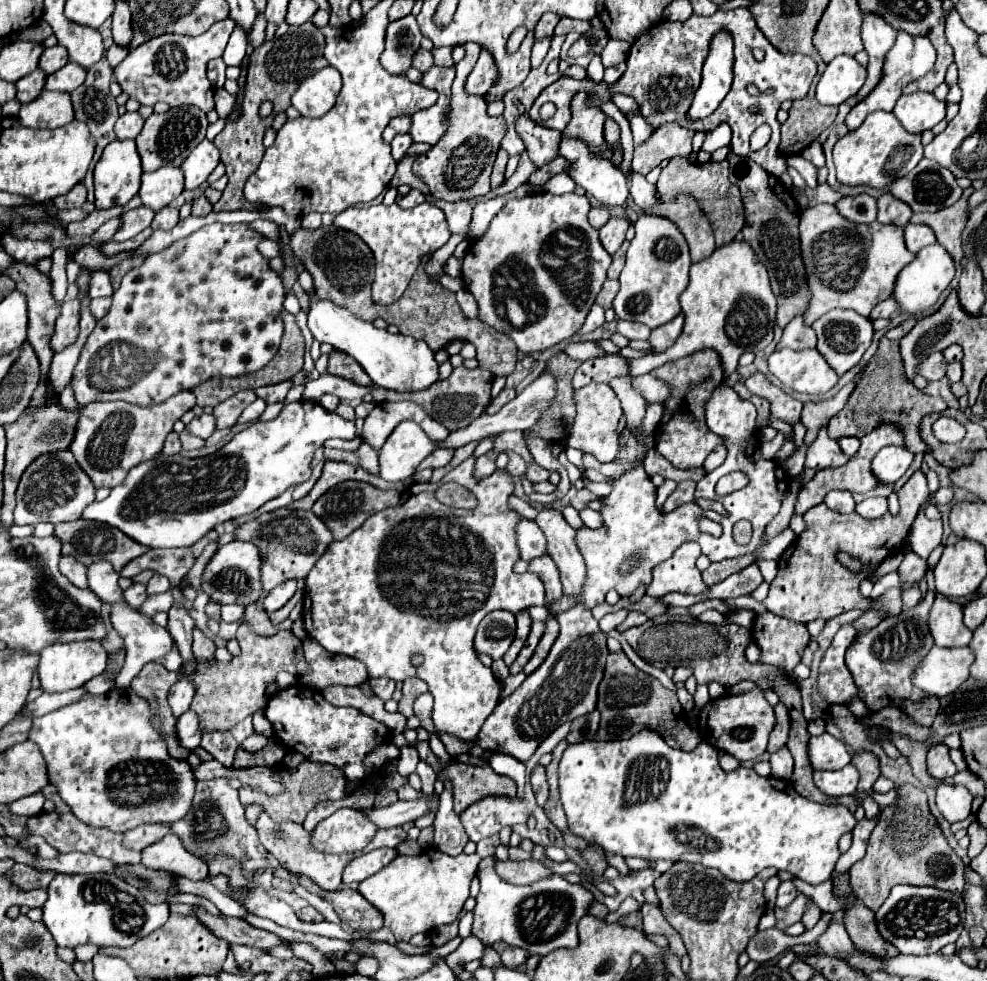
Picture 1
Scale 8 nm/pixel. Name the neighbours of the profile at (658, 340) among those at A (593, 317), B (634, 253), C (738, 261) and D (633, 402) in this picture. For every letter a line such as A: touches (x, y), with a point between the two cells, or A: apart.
A: apart
B: touches (666, 323)
C: touches (676, 338)
D: apart

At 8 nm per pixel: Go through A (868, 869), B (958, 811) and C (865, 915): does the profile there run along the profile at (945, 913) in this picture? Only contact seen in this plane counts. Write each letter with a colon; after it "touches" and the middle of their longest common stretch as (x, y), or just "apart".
A: touches (917, 885)
B: apart
C: touches (881, 935)

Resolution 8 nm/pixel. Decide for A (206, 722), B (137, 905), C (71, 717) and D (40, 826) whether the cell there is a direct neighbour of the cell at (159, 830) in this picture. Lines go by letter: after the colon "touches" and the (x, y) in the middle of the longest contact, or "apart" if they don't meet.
A: apart
B: apart
C: touches (146, 824)
D: touches (127, 847)

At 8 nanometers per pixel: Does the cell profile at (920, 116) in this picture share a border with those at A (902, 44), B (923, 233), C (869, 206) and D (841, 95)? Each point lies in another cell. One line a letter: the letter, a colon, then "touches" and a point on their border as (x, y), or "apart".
A: touches (897, 101)
B: apart
C: apart
D: apart

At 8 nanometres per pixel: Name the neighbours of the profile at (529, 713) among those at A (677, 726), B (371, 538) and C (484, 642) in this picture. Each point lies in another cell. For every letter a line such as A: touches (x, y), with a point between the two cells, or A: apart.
A: touches (601, 680)
B: touches (481, 727)
C: apart

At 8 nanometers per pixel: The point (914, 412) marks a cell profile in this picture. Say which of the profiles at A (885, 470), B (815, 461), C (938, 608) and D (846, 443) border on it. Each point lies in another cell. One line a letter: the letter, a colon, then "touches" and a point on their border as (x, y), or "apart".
A: touches (909, 449)
B: touches (829, 435)
C: apart
D: touches (848, 436)

